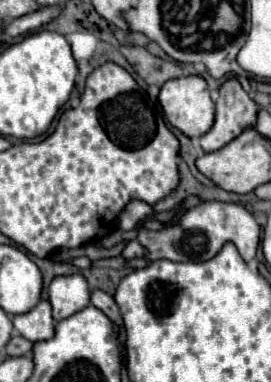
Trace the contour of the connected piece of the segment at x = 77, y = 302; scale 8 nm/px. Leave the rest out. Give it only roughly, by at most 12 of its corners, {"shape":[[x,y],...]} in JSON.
{"shape":[[80,274],[56,276],[48,286],[52,318],[60,322],[90,304]]}

